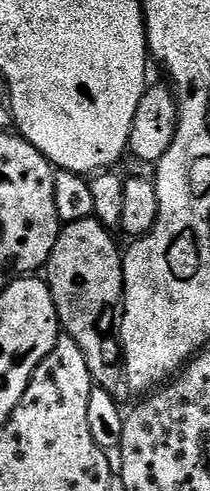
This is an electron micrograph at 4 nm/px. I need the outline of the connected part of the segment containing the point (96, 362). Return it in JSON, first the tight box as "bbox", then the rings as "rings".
{"bbox":[47,217,125,392],"rings":[[[96,217],[64,224],[47,264],[47,282],[62,332],[83,349],[94,384],[116,392],[123,383],[119,316],[125,298],[125,278],[121,268],[123,251],[117,248],[113,235]]]}

